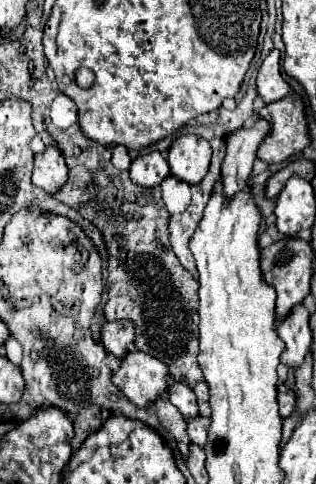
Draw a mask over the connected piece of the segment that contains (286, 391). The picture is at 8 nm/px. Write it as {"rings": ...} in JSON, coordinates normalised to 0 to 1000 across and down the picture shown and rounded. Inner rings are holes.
{"rings":[[[880,793],[880,835],[886,835],[886,860],[905,864],[937,843],[937,814],[905,793]]]}

